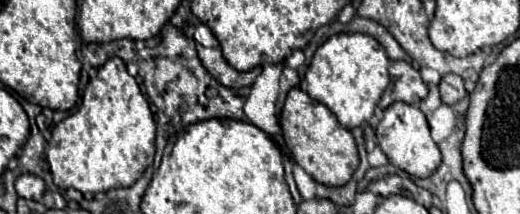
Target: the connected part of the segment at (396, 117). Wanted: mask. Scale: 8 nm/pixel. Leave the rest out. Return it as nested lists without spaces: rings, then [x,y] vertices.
[[[403,101],[393,103],[391,107],[385,109],[385,115],[379,121],[375,133],[377,133],[377,143],[387,155],[389,163],[413,177],[429,177],[441,163],[441,153],[429,135],[427,119],[419,107],[413,107]]]

